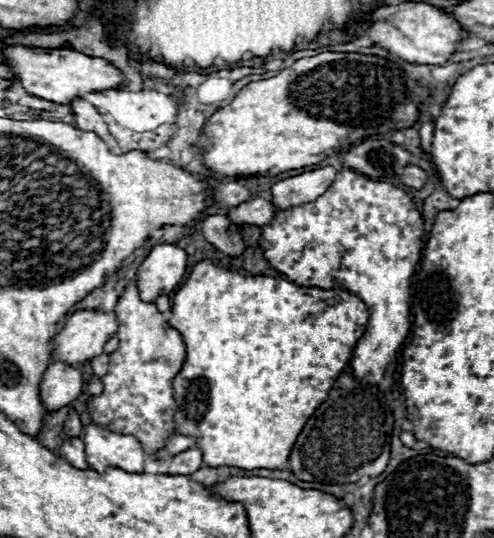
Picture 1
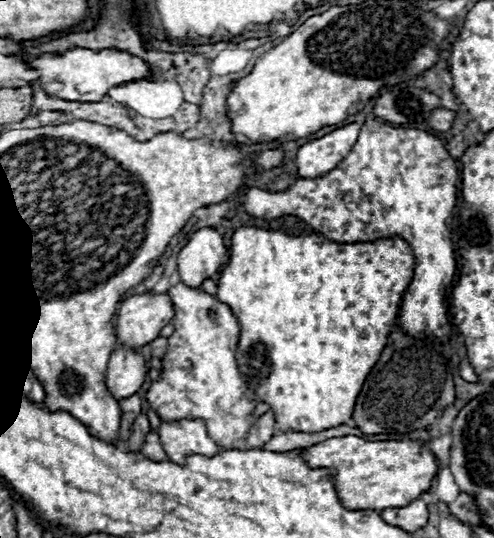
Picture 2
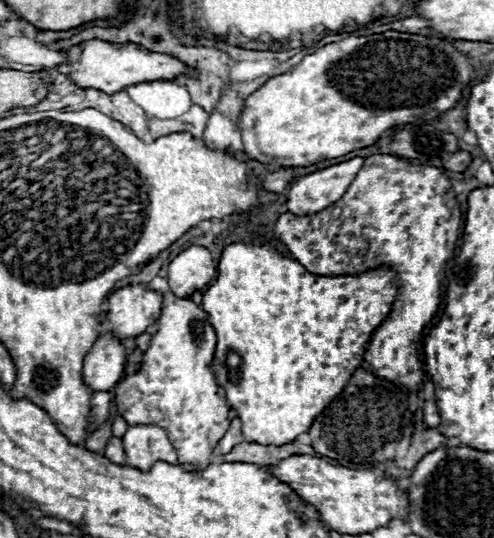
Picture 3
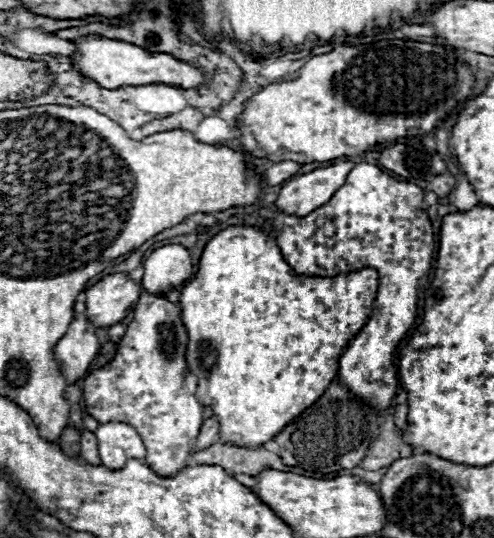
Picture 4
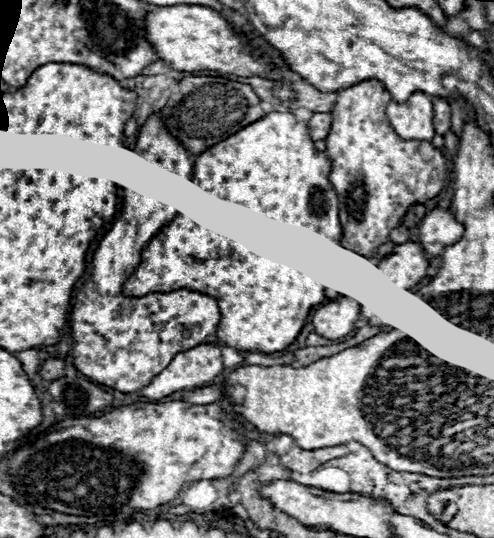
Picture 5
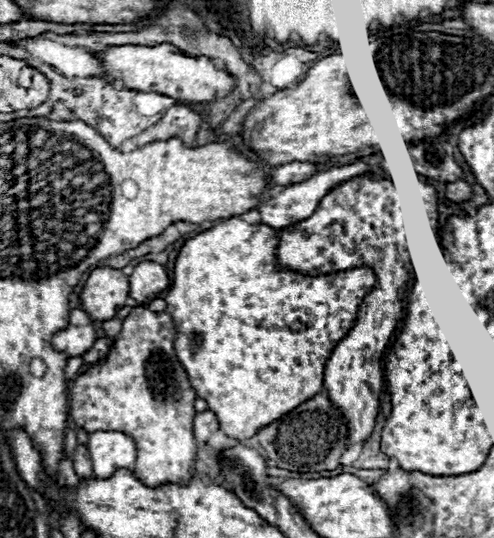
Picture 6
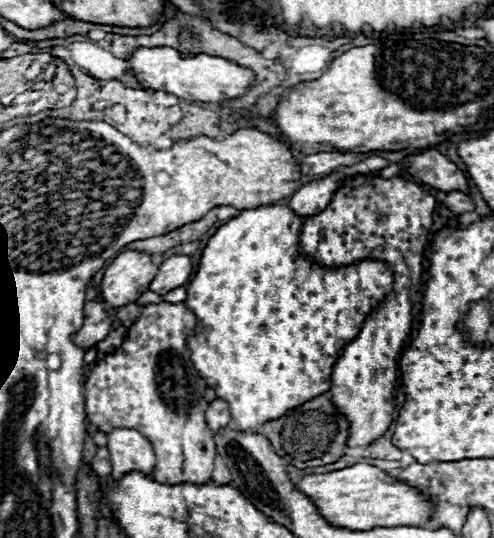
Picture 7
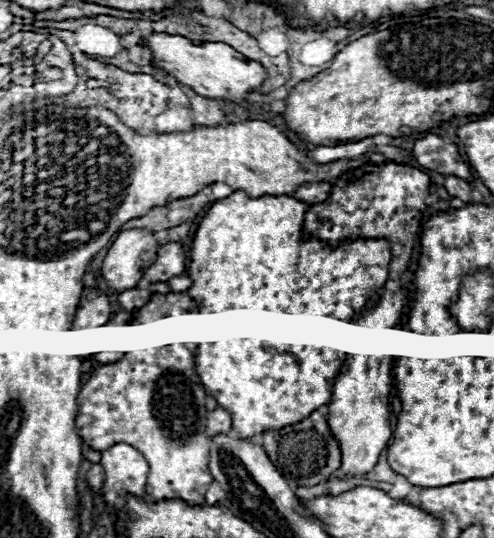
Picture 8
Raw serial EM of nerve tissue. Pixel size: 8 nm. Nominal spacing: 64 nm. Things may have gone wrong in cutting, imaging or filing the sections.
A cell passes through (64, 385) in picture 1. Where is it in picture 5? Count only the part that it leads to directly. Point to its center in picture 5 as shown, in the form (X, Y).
(439, 227)

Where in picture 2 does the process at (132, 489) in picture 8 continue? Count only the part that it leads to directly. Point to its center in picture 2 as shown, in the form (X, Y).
(180, 438)

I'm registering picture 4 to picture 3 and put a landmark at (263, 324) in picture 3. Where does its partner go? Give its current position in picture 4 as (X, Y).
(242, 324)

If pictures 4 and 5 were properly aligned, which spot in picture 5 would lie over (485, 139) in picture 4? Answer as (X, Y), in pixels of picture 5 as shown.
(9, 412)

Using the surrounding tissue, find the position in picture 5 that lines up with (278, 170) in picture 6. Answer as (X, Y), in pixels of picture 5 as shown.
(201, 399)

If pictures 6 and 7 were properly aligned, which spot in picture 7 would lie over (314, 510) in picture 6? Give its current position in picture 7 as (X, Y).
(322, 503)

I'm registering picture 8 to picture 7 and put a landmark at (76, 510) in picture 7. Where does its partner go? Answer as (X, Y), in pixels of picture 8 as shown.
(69, 523)

